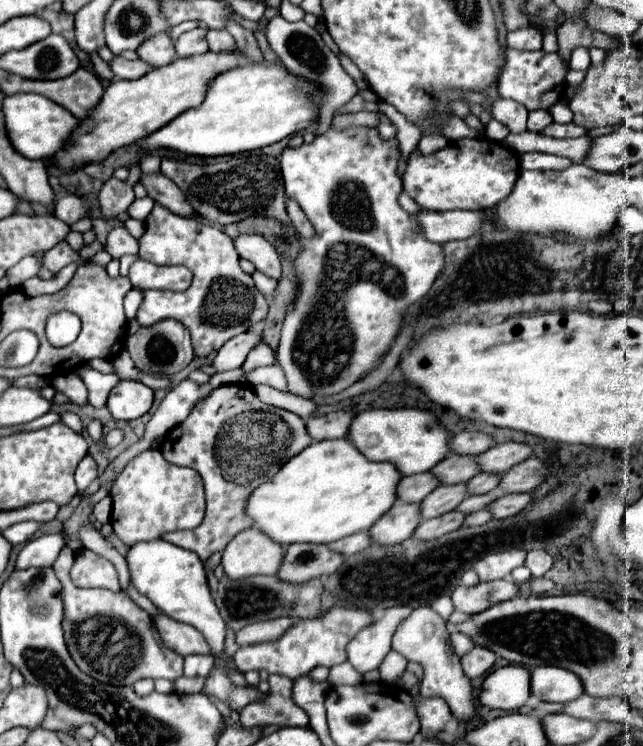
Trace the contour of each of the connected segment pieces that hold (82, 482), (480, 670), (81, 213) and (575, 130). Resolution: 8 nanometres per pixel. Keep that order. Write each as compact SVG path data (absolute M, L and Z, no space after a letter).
M92 456L82 458L82 462L80 462L78 468L76 468L76 486L78 486L78 490L88 488L88 484L90 484L96 476L98 476L96 460L94 460Z
M474 646L468 654L464 654L460 658L460 664L462 664L462 670L468 678L478 678L478 676L488 674L494 660L496 660L496 656L488 648Z
M68 194L64 196L58 204L56 204L56 212L54 212L62 222L66 222L68 226L74 224L76 220L88 216L88 206L82 200L82 196L76 194Z
M552 122L548 128L542 130L542 134L560 140L560 138L576 138L576 136L584 136L584 130L582 130L580 126L576 126L576 124L572 124L572 122L570 122L570 124L556 124L556 122Z

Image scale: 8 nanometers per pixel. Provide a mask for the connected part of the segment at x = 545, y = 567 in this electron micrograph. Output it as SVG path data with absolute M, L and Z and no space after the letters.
M530 550L528 558L526 558L526 566L532 570L534 578L540 578L550 570L552 556L548 552L544 552L544 550Z

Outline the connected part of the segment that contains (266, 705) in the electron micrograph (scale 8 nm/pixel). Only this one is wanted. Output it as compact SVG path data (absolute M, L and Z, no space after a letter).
M271 674L268 678L270 692L264 702L260 704L248 704L240 712L240 724L244 728L256 728L256 726L298 726L308 728L308 716L302 708L292 704L290 690L292 680L286 676Z

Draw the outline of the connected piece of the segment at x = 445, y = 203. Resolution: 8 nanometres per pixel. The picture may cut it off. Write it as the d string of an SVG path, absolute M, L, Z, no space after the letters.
M460 138L432 154L422 154L418 148L414 148L408 154L408 164L404 170L404 192L424 210L484 210L490 208L484 204L494 206L506 196L506 192L512 190L516 174L518 156L510 148L486 138Z

